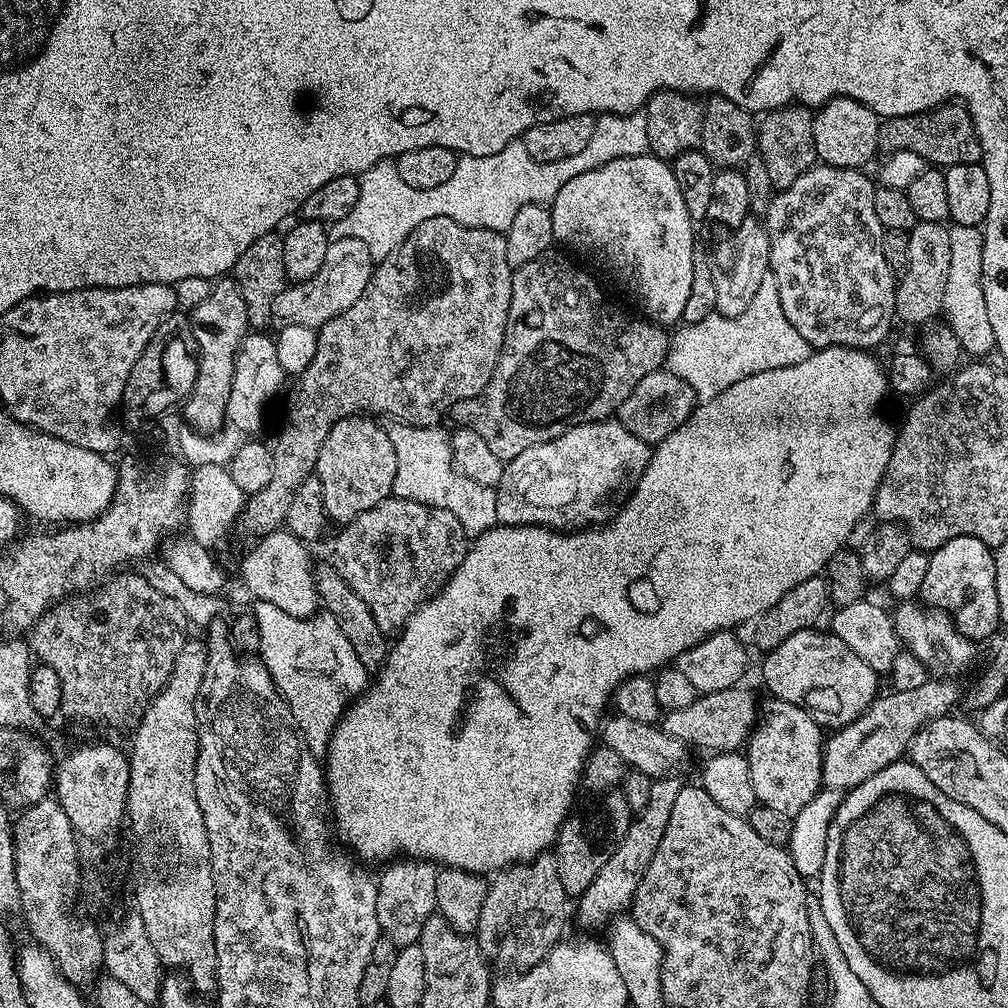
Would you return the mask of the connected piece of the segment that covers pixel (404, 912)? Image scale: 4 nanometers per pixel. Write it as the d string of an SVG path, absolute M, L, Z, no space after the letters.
M402 858L393 861L378 878L378 920L380 928L399 950L420 941L422 926L435 915L437 867L431 861Z

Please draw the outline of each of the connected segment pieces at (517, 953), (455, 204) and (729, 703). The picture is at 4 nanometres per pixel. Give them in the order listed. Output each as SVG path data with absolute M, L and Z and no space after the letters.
M541 854L526 864L504 869L489 883L482 918L474 933L481 945L496 948L504 940L508 960L516 970L531 970L543 961L555 944L565 939L568 919L574 916L574 900L566 894L560 877L560 861L555 855Z
M638 111L627 112L624 116L597 115L594 135L582 154L562 158L562 162L534 162L534 158L526 154L523 139L510 142L510 146L498 150L498 154L461 155L450 182L442 182L442 186L434 186L430 190L406 186L395 163L383 160L360 173L358 203L350 214L346 214L346 218L330 225L328 238L359 238L366 242L373 261L379 262L402 247L408 241L409 234L430 218L450 218L467 228L507 233L510 222L514 222L514 214L518 214L522 206L551 205L558 190L562 190L570 178L578 178L578 174L586 174L586 170L606 166L606 162L614 162L618 158L647 156L650 146L647 118L643 111Z
M744 686L706 692L697 698L692 705L685 709L665 711L662 716L662 729L668 735L676 736L682 741L696 743L700 748L709 748L709 753L717 752L740 752L747 745L749 736L752 735L758 723L758 704L756 708L756 696L747 692Z

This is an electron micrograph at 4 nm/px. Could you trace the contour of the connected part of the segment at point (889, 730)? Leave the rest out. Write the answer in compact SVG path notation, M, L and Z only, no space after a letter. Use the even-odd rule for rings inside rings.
M928 678L924 685L914 686L914 690L892 690L889 691L889 696L884 696L884 694L877 695L876 699L872 701L872 704L863 714L860 715L854 722L844 725L843 728L833 731L831 735L827 737L825 746L824 746L824 761L822 762L822 784L825 789L832 789L840 793L845 793L847 790L857 788L862 782L866 782L866 778L874 778L874 774L878 774L878 770L886 770L886 766L896 763L898 760L905 759L906 753L912 747L912 739L918 735L918 733L925 728L930 722L934 722L938 718L949 715L953 711L952 708L956 704L956 699L961 699L962 688L956 685L956 682L953 682L948 678Z

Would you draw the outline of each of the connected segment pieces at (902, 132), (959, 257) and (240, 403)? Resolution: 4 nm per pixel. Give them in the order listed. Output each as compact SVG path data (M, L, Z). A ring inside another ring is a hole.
M960 102L941 104L928 112L919 112L913 116L889 116L881 119L878 130L878 142L885 153L891 154L910 150L927 160L932 166L950 164L979 164L980 139L967 107Z
M952 224L948 228L950 234L950 274L946 277L946 295L942 297L942 317L954 330L958 342L963 351L972 358L984 358L988 351L996 348L994 338L994 326L990 326L990 314L986 310L986 294L982 282L982 246L984 245L984 233L974 226L958 226Z
M260 330L249 331L236 355L234 364L234 382L230 386L230 402L226 413L230 424L242 431L244 434L256 434L264 424L264 415L272 404L272 399L280 392L284 384L286 373L283 366L278 362L278 350L276 341L270 335Z

